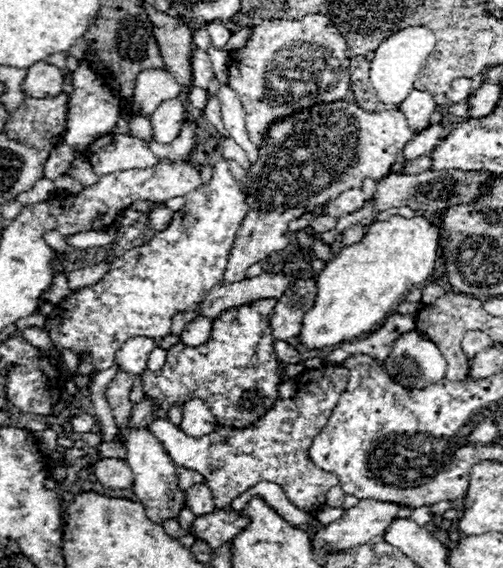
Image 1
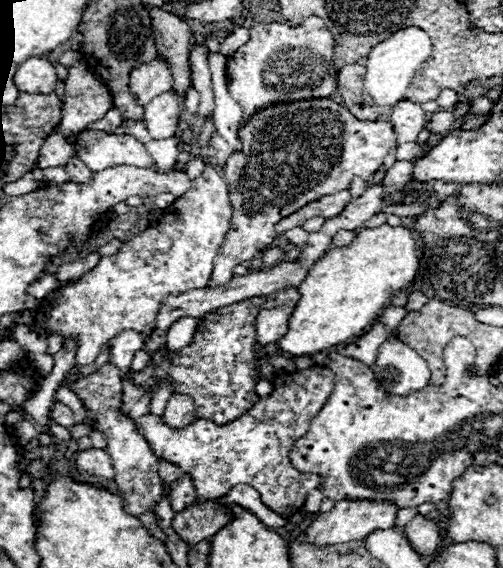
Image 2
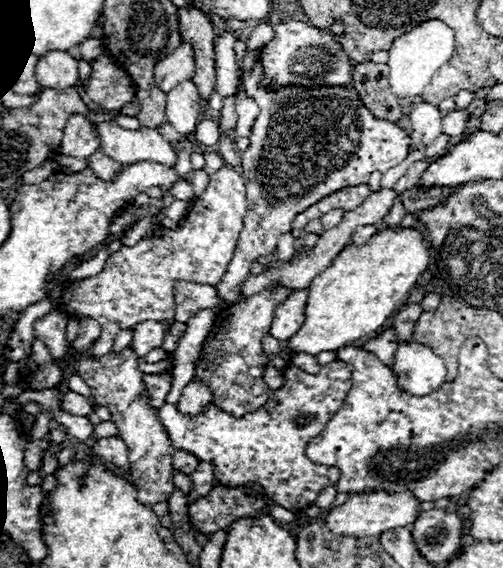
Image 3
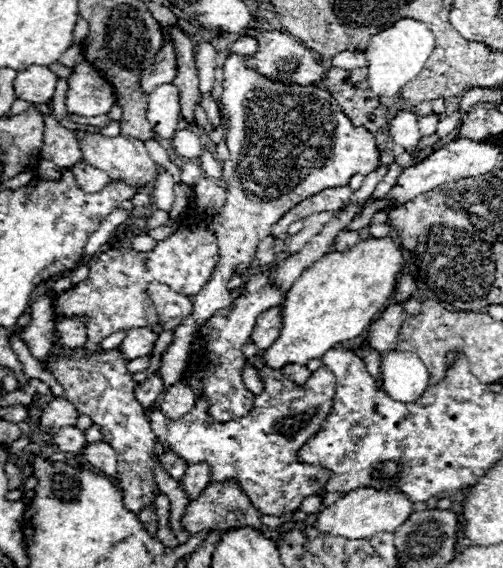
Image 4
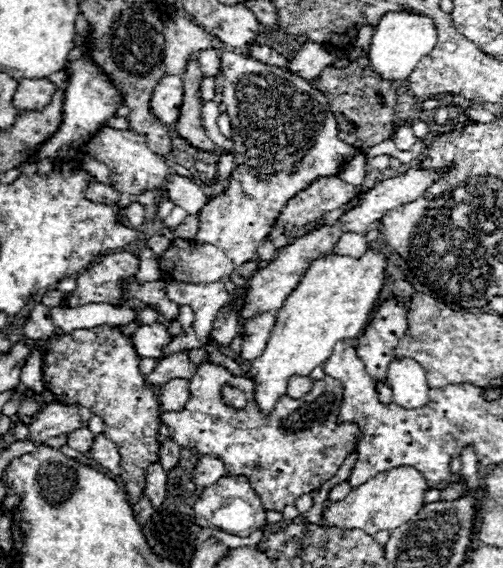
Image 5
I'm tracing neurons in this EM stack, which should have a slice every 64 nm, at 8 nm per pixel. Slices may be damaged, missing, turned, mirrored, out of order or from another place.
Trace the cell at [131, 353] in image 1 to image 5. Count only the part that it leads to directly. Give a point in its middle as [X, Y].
[149, 341]

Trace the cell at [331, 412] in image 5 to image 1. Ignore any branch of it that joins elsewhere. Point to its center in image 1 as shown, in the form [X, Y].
[277, 449]

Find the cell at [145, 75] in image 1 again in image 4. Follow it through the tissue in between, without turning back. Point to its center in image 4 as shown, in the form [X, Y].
[164, 71]

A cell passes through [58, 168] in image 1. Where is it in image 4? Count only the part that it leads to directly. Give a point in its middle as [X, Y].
[61, 146]

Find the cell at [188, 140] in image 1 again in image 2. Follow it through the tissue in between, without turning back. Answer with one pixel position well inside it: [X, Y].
[165, 154]

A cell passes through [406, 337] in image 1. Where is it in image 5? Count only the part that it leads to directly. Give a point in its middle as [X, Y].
[411, 390]

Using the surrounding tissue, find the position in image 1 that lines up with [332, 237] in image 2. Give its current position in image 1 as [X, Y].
[344, 234]

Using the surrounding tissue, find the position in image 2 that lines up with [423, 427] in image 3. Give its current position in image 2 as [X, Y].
[409, 430]

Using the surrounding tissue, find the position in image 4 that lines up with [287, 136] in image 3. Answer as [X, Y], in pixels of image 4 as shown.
[267, 142]

